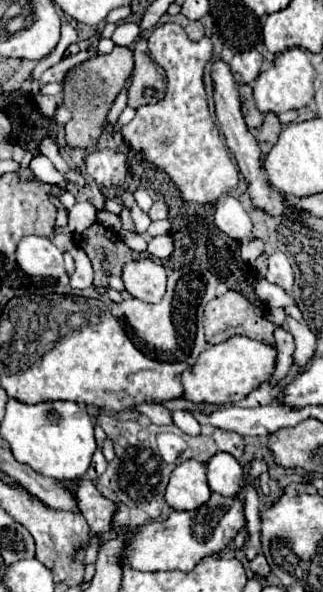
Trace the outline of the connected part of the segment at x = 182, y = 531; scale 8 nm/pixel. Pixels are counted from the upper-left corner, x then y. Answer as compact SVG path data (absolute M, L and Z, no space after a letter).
M212 493L210 501L200 509L174 511L166 521L152 521L132 531L124 547L124 557L128 565L138 571L192 571L202 557L218 553L236 537L244 527L242 509L240 499Z

